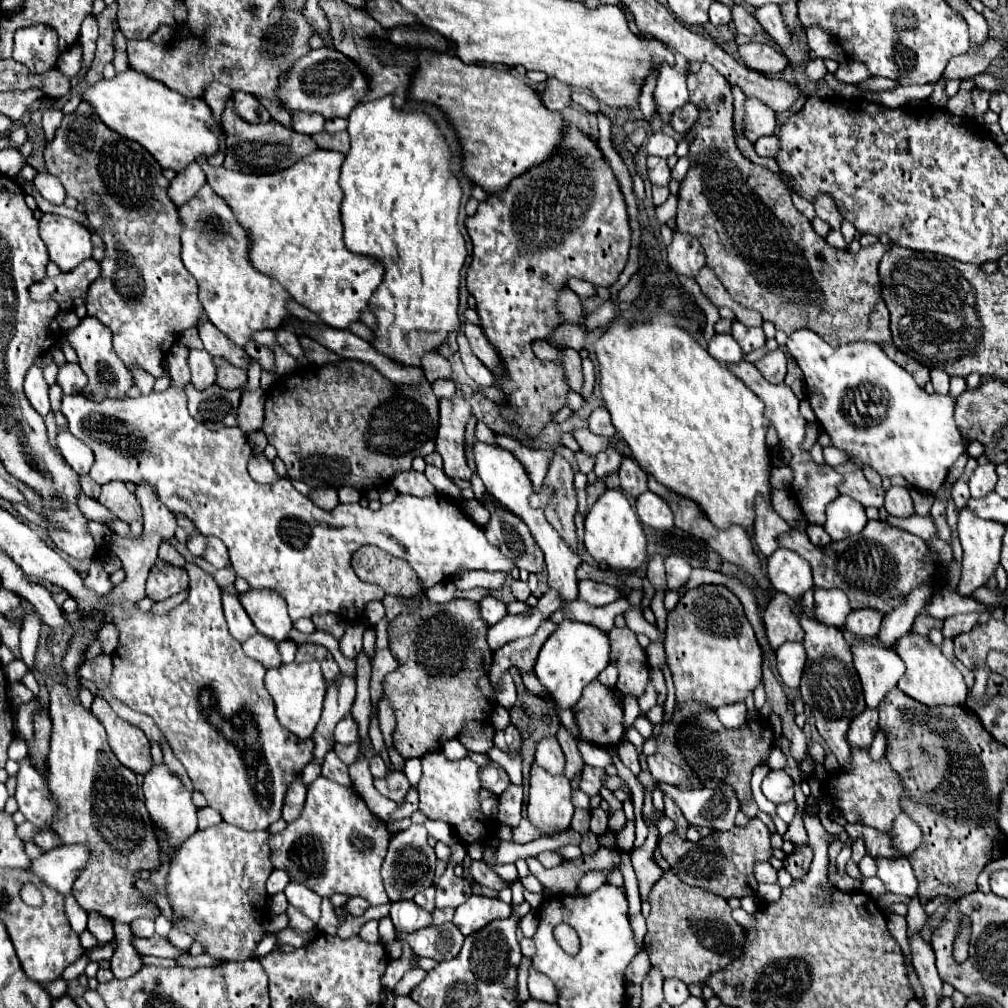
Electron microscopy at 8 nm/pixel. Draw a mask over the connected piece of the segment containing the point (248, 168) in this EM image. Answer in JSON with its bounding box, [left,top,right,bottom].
[221,97,317,175]

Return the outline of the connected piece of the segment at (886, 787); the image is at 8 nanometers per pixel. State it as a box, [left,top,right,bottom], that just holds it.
[825,749,903,831]

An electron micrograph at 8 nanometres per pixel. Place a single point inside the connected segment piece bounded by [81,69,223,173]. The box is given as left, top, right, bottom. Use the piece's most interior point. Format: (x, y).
(175, 130)

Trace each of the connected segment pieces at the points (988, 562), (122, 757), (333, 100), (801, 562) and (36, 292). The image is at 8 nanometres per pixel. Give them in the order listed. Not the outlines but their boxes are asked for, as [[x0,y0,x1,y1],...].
[[957,509,1005,595],[91,699,153,775],[277,47,367,117],[767,549,813,599],[29,259,99,311]]

